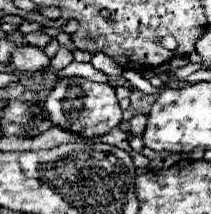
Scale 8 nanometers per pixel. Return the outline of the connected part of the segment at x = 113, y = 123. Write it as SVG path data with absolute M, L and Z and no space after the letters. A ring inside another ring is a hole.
M84 77L60 79L58 85L52 89L52 93L48 95L46 111L56 127L64 131L74 131L86 139L96 139L106 135L122 121L122 109L118 105L114 87L108 83L94 83Z

